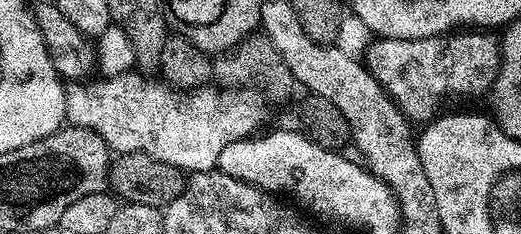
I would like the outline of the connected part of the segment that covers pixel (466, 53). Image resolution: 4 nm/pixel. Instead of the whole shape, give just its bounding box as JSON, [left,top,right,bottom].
[368,33,502,121]

